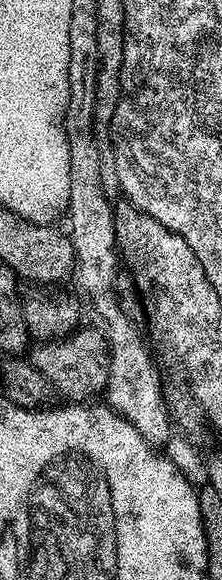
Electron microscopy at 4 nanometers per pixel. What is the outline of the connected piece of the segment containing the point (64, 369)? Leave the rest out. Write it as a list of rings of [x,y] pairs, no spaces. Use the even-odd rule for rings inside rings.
[[[79,328],[61,340],[42,342],[35,345],[29,354],[30,365],[44,372],[55,391],[61,397],[62,394],[66,397],[63,399],[73,400],[78,404],[97,399],[94,397],[97,394],[99,397],[105,391],[110,380],[110,345],[104,340],[102,333],[93,328]]]

